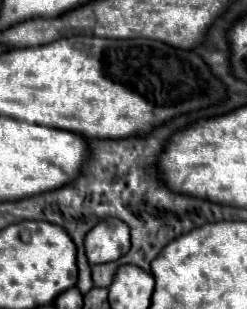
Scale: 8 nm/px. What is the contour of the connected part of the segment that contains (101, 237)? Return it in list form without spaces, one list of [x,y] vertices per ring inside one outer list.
[[[106,218],[86,234],[84,248],[90,264],[112,262],[130,250],[130,228],[118,218]]]

